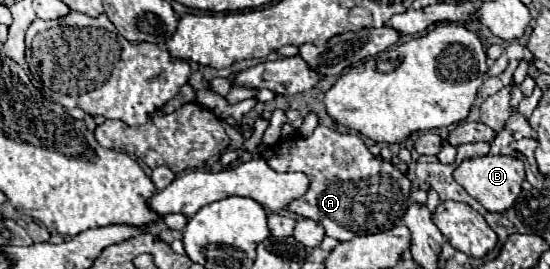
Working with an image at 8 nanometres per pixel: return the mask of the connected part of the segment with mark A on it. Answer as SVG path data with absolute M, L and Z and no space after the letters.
M317 126L311 136L301 136L299 132L291 138L279 140L277 144L269 146L273 150L273 156L267 158L267 164L277 172L303 172L309 176L309 190L289 202L287 210L291 214L311 218L319 222L325 228L325 234L343 242L351 240L353 236L363 234L377 234L383 230L389 230L397 224L401 224L401 218L405 214L405 208L409 206L409 194L411 194L411 182L405 174L401 174L391 162L385 162L381 156L373 156L367 146L363 144L359 134L341 134L327 126Z

